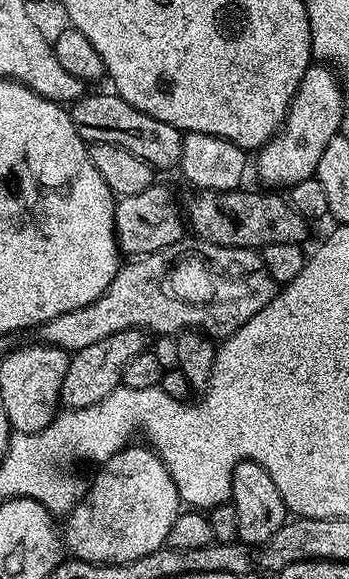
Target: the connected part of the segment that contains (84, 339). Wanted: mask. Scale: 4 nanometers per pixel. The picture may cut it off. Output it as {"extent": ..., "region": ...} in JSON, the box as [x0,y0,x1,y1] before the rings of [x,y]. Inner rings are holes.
{"extent":[45,238,277,354],"region":[[[198,238],[189,240],[132,259],[124,268],[122,265],[96,300],[49,321],[45,328],[51,339],[48,341],[78,354],[85,346],[93,346],[93,342],[126,328],[138,328],[147,334],[198,330],[207,338],[232,336],[271,301],[277,285],[268,277],[256,249],[230,248]]]}

